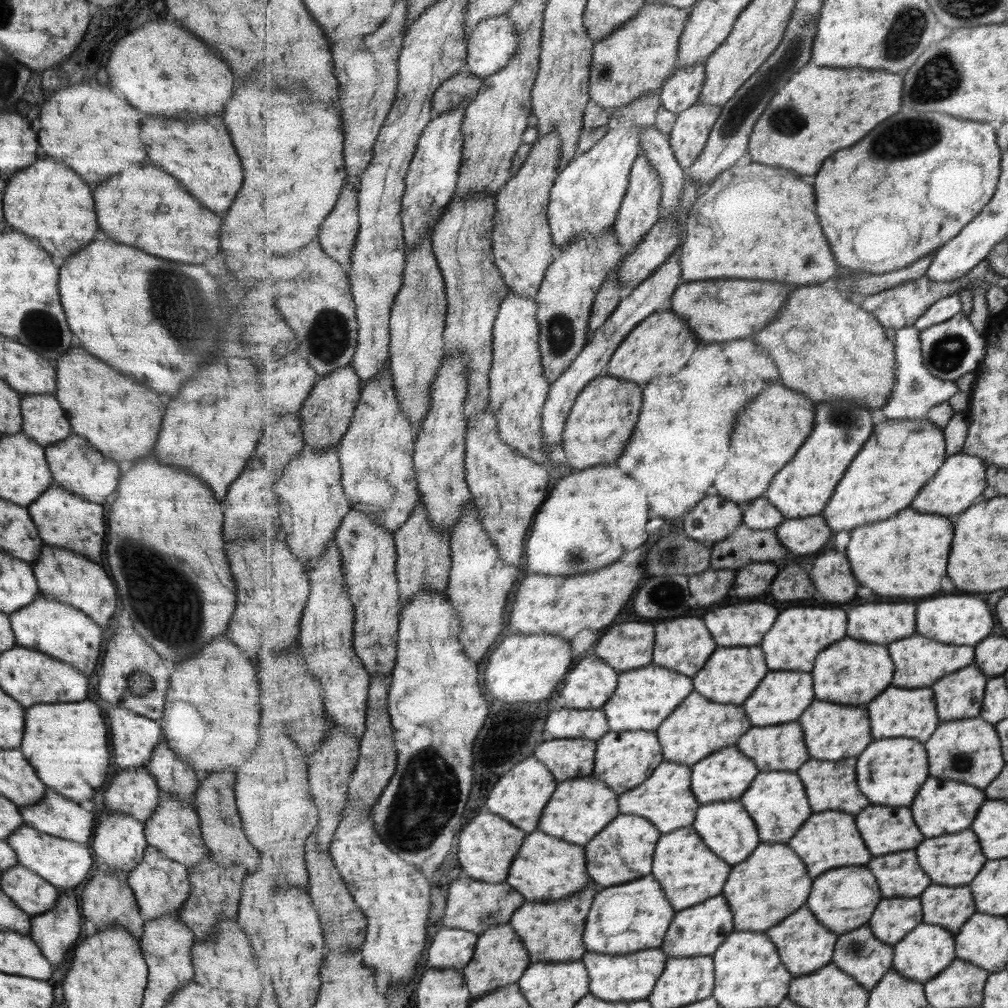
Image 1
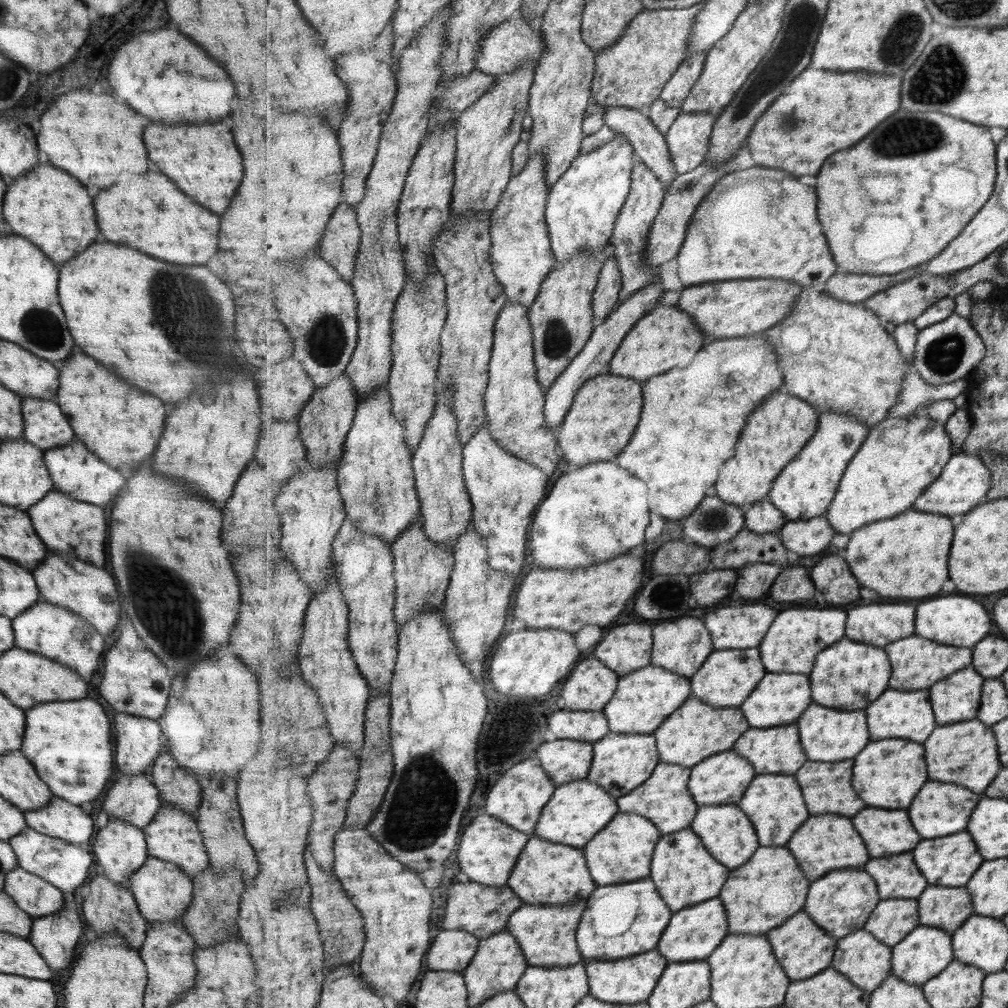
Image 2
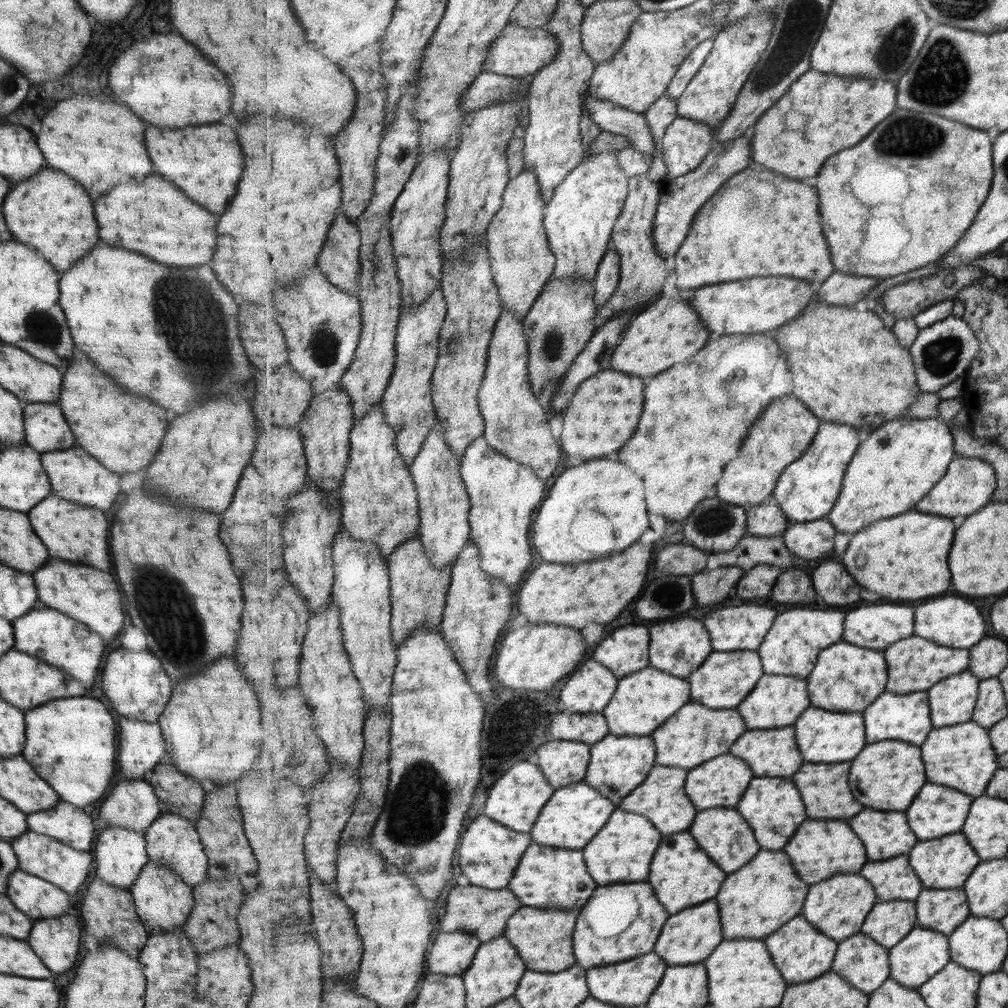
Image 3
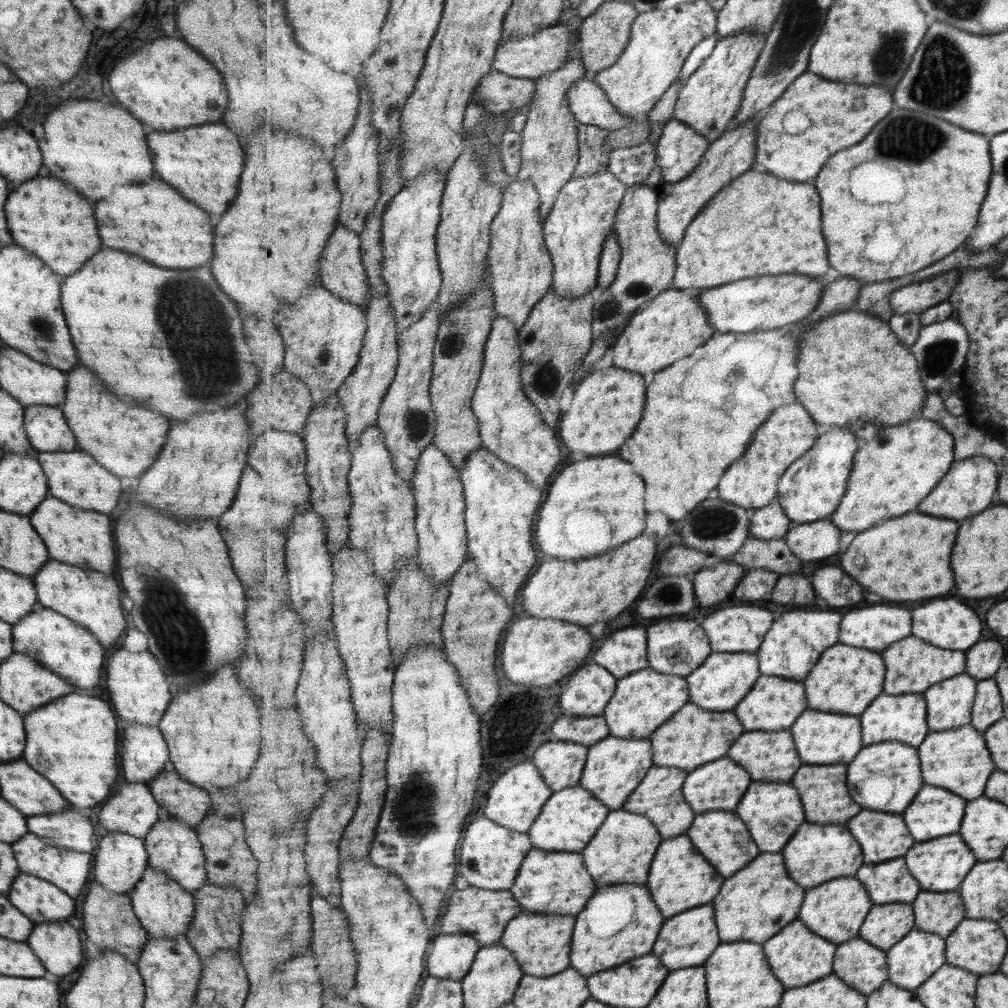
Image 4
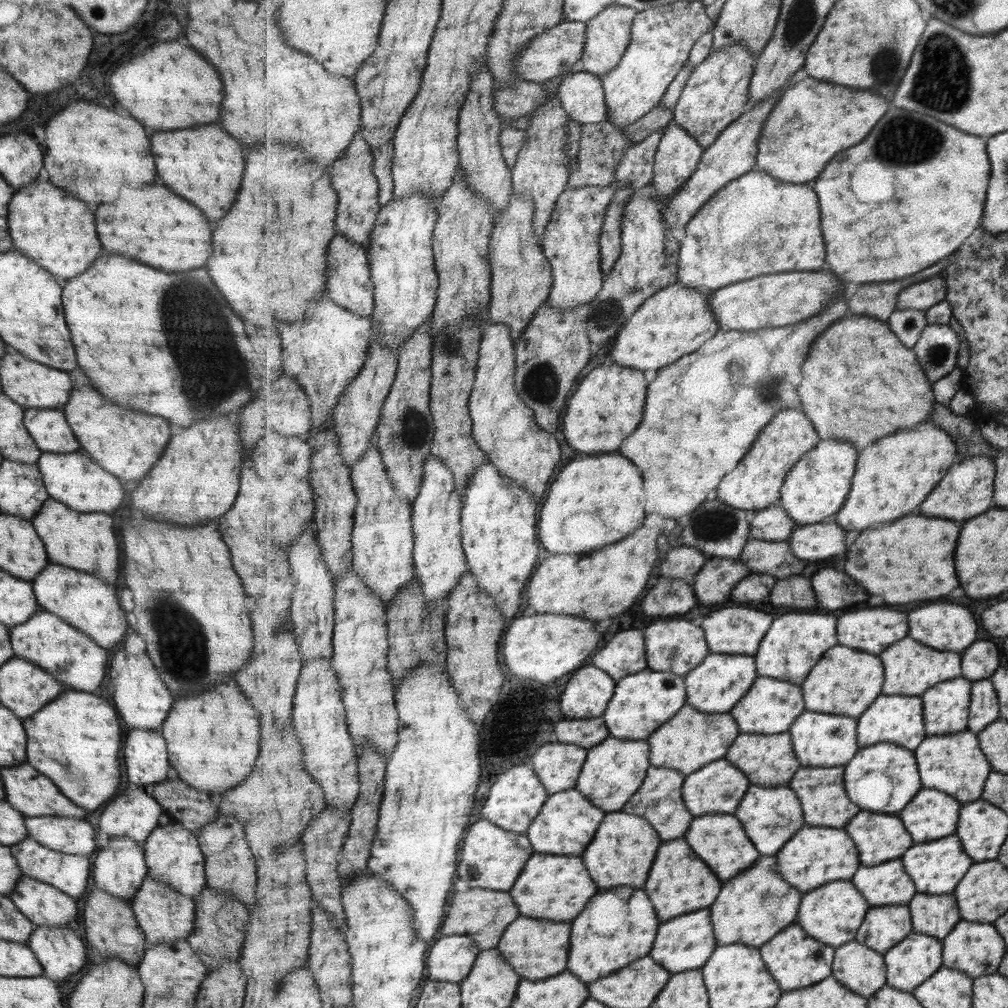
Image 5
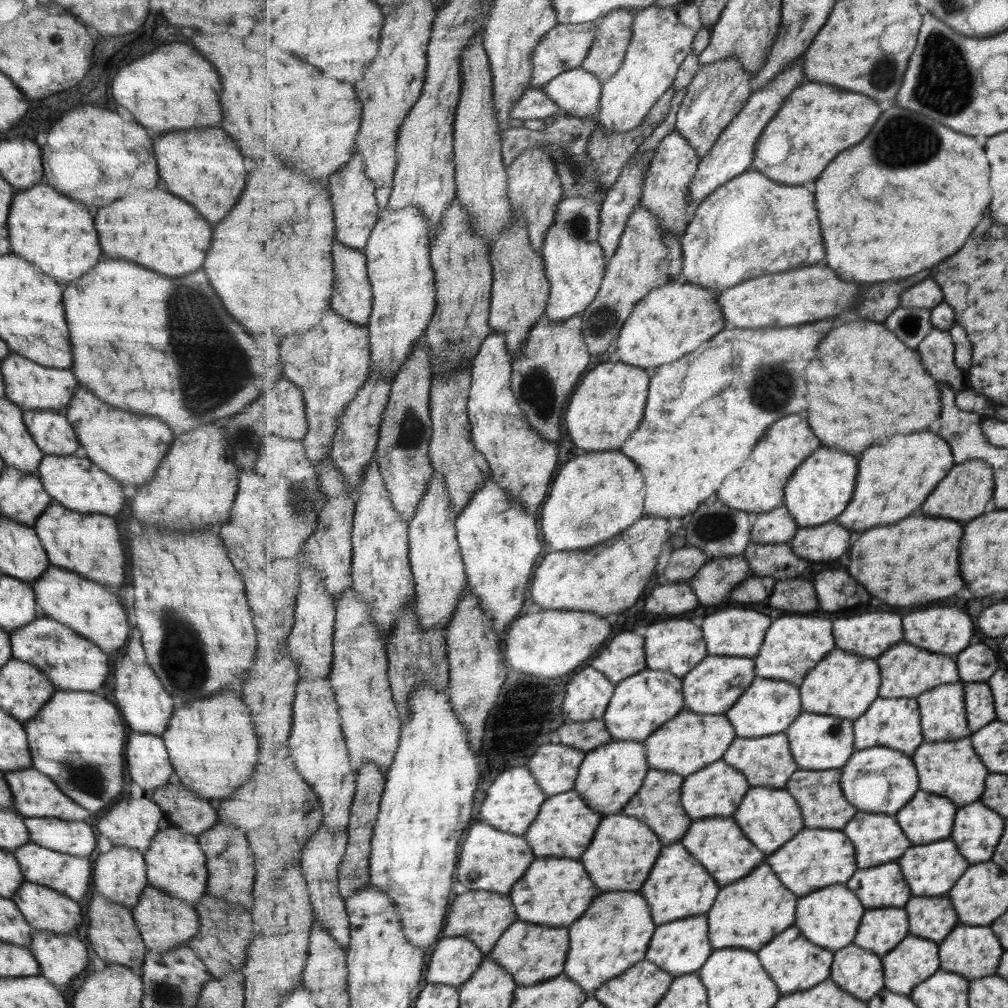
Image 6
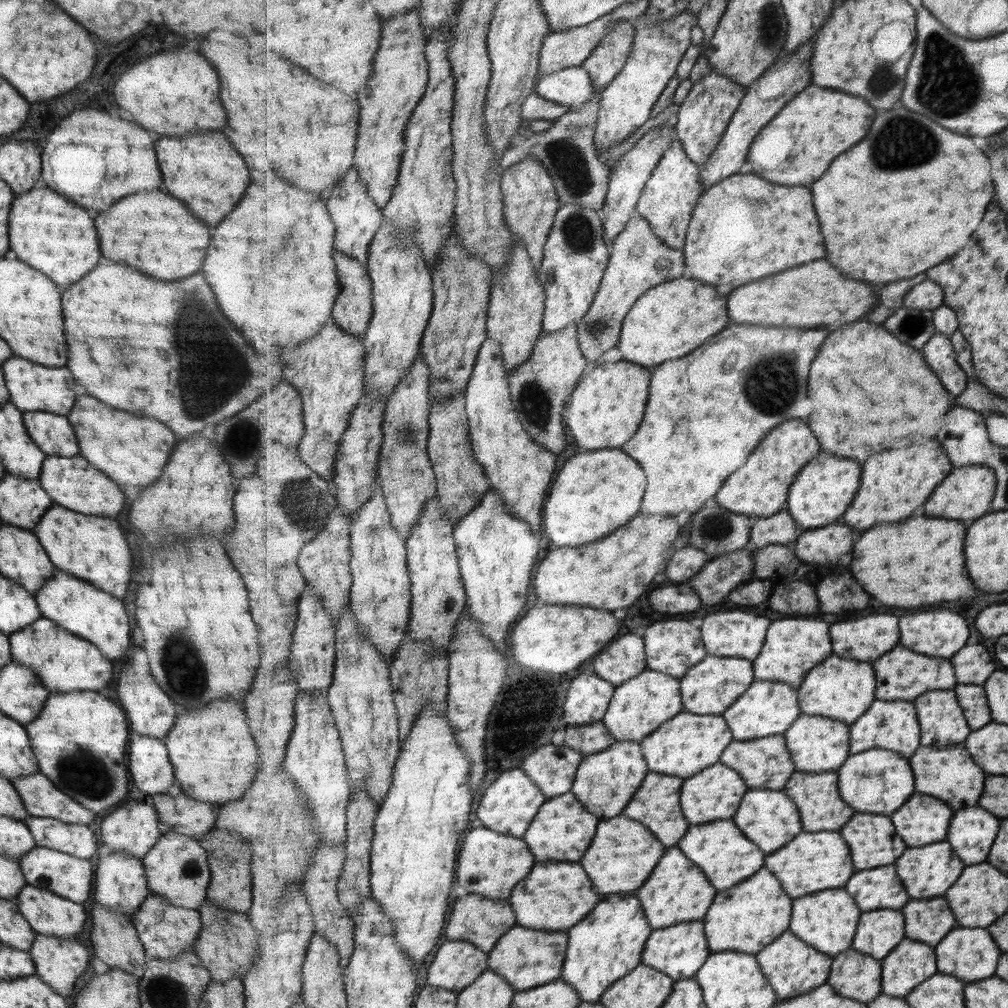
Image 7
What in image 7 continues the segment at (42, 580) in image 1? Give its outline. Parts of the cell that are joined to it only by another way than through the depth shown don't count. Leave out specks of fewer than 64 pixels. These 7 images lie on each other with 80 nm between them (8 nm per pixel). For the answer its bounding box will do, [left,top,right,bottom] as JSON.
[34,571,135,662]

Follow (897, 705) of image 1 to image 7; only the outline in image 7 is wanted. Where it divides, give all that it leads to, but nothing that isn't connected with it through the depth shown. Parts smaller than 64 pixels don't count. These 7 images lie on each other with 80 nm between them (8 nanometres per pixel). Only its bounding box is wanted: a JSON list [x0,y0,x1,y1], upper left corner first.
[850,699,922,759]

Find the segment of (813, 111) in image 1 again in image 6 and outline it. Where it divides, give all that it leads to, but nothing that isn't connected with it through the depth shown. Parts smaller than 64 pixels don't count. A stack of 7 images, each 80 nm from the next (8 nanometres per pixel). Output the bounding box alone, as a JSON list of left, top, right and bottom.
[752,82,883,186]

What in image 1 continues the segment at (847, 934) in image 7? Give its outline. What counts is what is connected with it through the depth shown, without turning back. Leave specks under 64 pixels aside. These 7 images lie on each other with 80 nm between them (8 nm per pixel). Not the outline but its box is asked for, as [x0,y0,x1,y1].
[809,866,881,936]

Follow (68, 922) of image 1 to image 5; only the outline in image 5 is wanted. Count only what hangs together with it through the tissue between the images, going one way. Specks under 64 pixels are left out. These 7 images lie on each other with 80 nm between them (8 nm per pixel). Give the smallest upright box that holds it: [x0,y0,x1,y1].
[27,926,88,982]

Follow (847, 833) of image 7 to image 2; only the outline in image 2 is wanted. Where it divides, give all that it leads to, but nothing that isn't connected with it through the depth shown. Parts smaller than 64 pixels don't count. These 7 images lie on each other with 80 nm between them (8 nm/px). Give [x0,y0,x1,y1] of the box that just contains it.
[853,808,923,858]

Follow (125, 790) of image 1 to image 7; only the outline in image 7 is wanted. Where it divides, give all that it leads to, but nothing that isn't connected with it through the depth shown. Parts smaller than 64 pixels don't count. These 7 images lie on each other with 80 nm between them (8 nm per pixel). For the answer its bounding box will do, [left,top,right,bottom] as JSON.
[95,799,160,859]

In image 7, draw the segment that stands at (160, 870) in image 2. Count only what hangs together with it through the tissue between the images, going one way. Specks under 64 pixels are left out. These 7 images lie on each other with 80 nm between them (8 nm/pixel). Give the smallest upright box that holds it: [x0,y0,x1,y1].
[131,892,202,960]

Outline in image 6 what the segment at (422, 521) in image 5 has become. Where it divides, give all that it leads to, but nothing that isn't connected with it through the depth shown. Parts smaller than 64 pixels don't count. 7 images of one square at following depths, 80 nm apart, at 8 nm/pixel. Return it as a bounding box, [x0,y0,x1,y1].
[409,471,468,630]

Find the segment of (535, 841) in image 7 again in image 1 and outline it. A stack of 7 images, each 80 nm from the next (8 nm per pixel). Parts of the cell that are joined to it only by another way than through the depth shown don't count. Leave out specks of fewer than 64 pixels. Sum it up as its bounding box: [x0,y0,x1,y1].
[539,775,619,846]

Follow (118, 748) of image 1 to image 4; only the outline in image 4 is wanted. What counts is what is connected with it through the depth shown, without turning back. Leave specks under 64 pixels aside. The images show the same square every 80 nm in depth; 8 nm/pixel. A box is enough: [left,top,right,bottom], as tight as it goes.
[121,724,168,784]

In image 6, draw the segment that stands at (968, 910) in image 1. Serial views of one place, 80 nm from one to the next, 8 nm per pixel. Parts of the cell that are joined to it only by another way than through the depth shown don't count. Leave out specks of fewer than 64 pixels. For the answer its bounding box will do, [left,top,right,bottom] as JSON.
[904,895,960,943]

